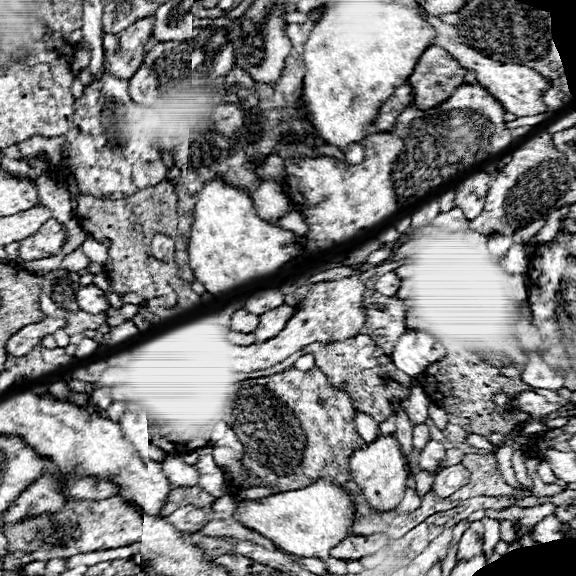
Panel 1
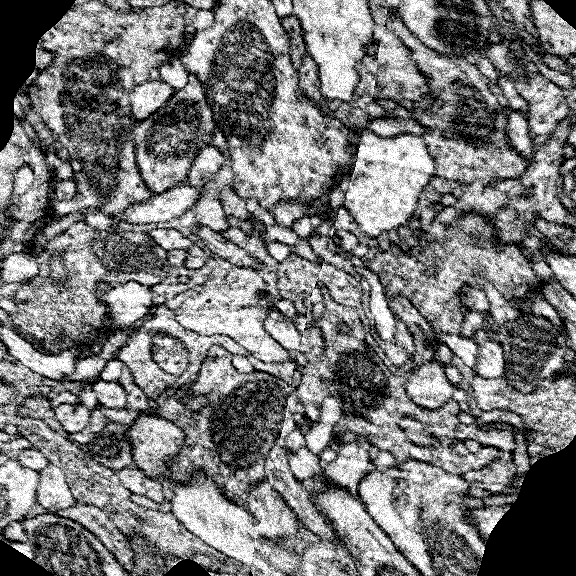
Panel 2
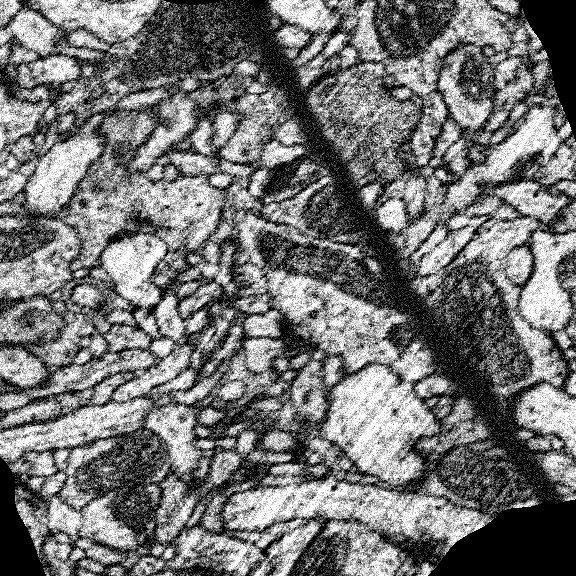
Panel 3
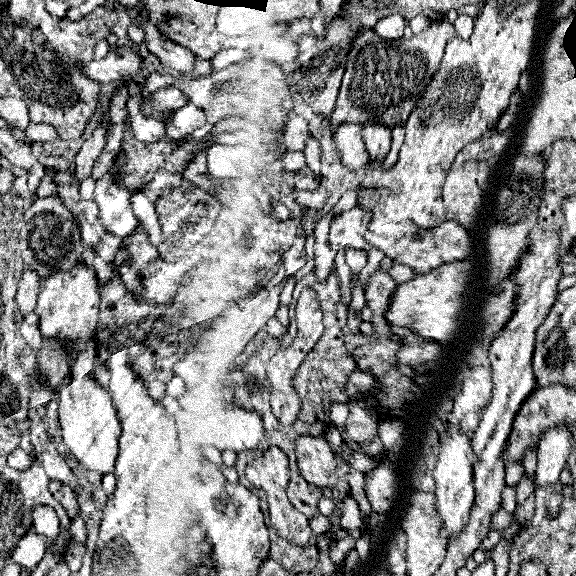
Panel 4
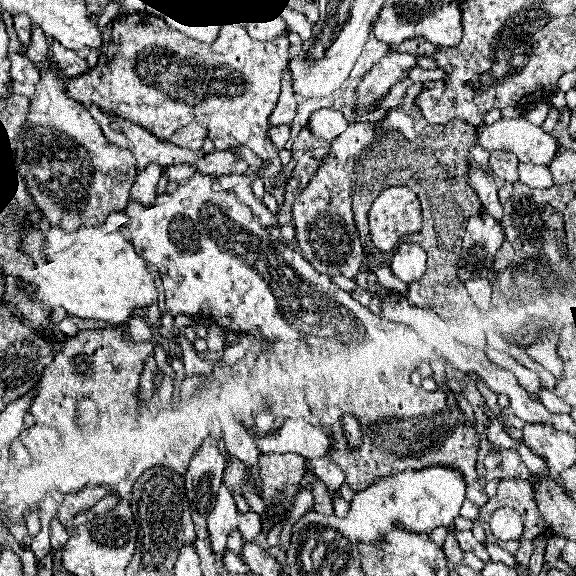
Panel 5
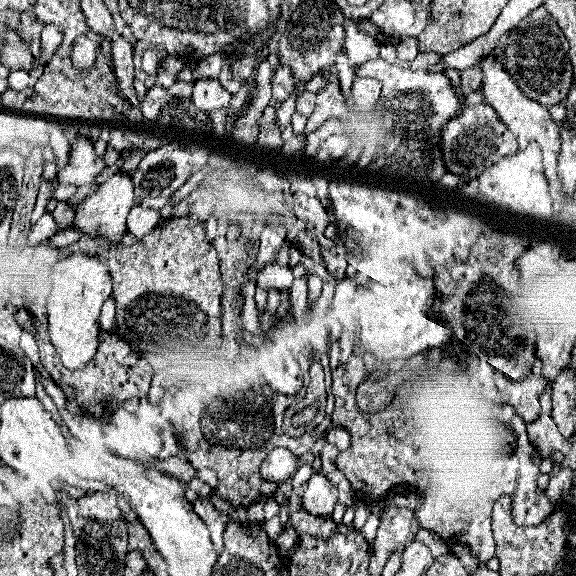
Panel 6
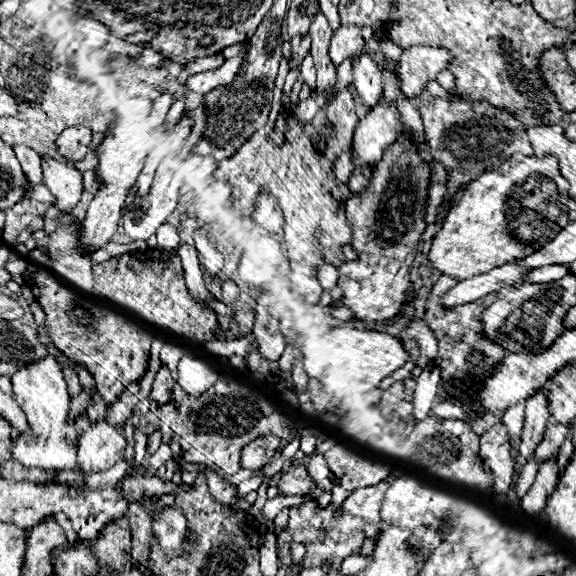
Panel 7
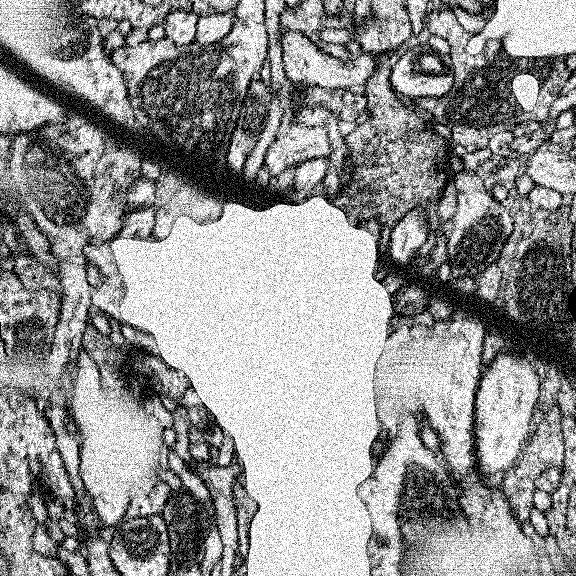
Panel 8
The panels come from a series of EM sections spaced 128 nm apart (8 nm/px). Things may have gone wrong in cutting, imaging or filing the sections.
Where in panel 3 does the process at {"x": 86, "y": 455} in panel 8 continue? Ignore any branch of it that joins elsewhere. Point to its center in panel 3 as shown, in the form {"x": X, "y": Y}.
{"x": 435, "y": 528}

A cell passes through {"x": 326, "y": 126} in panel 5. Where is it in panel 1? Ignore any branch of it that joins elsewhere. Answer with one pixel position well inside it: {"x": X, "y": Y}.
{"x": 416, "y": 347}

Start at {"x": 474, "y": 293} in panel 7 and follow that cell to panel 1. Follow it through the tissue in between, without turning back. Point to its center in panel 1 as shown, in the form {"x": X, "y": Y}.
{"x": 262, "y": 45}

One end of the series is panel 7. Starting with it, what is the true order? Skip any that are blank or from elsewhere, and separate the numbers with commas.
7, 6, 1, 2, 4, 8, 3, 5

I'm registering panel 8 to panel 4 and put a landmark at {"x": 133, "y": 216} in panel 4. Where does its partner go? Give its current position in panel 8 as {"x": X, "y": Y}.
{"x": 413, "y": 221}

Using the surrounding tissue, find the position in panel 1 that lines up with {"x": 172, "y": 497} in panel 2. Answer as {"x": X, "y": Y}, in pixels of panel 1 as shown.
{"x": 333, "y": 540}

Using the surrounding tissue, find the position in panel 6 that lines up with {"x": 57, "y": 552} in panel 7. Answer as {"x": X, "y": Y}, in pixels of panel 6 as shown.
{"x": 48, "y": 537}

